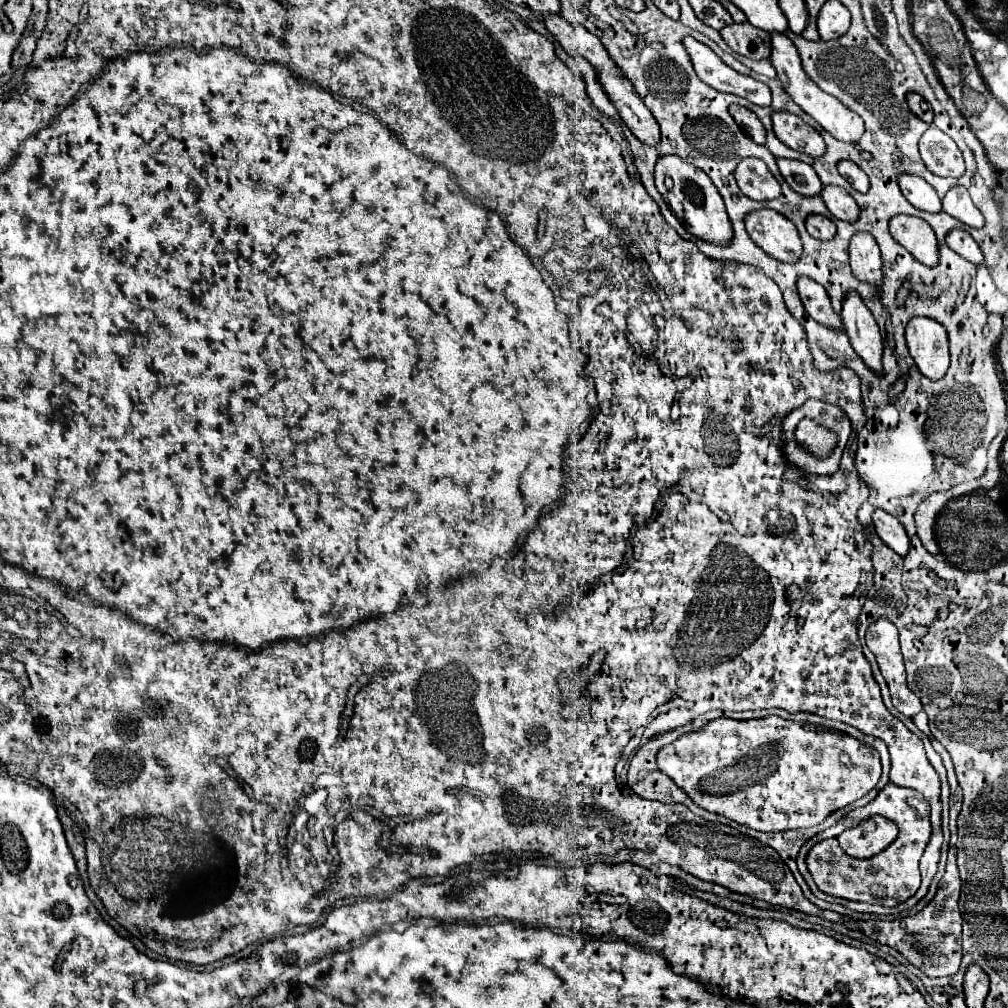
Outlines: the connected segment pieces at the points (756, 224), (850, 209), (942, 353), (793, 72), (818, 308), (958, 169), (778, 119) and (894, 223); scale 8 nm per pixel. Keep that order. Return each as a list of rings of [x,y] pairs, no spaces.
[[[763,208],[751,212],[745,220],[745,228],[753,242],[779,262],[795,264],[803,254],[803,242],[797,228],[789,218],[775,210]]]
[[[823,186],[821,198],[825,200],[825,206],[835,218],[849,222],[849,224],[855,224],[859,220],[859,206],[843,188]]]
[[[911,318],[905,336],[909,354],[921,374],[929,380],[941,380],[949,368],[949,342],[945,328],[931,318]]]
[[[771,34],[771,42],[773,42],[773,54],[771,54],[771,64],[777,72],[777,80],[781,82],[781,86],[785,88],[785,92],[793,98],[795,104],[801,106],[801,110],[805,114],[809,114],[813,120],[817,120],[833,138],[841,140],[841,142],[859,142],[859,138],[865,132],[863,126],[863,118],[859,114],[855,114],[853,110],[849,110],[847,106],[843,106],[835,96],[823,92],[801,68],[801,58],[797,54],[797,48],[793,46],[793,42],[785,36],[785,34]]]
[[[799,278],[797,290],[799,290],[801,302],[803,302],[807,314],[813,320],[817,320],[819,324],[825,324],[829,328],[843,330],[841,316],[831,308],[831,300],[829,300],[829,296],[821,284],[817,284],[809,278]]]
[[[933,124],[919,140],[919,152],[925,166],[943,178],[961,178],[965,174],[965,164],[957,144]]]
[[[789,112],[773,114],[773,132],[785,146],[797,152],[809,154],[813,158],[823,158],[825,154],[825,142],[815,128]]]
[[[899,214],[889,224],[891,236],[921,264],[933,268],[939,264],[939,242],[933,228],[915,216]]]

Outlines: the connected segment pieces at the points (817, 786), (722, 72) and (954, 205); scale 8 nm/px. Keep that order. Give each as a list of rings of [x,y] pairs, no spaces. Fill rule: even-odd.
[[[765,716],[761,720],[745,722],[717,718],[703,730],[685,734],[679,738],[679,742],[659,750],[657,764],[661,766],[661,772],[669,774],[677,786],[689,794],[689,798],[695,798],[701,808],[759,832],[783,832],[791,828],[817,826],[833,810],[865,796],[881,776],[881,760],[871,746],[865,746],[833,728],[811,722],[787,722],[779,716]],[[763,744],[775,744],[783,748],[765,748]],[[765,754],[771,754],[767,764],[763,764]]]
[[[691,36],[685,38],[683,44],[689,52],[689,58],[695,66],[697,76],[707,86],[711,86],[719,92],[729,92],[729,94],[747,98],[749,102],[753,102],[757,106],[771,104],[771,90],[767,84],[763,84],[751,76],[743,76],[743,74],[735,72],[715,52],[711,52],[711,48],[707,48],[705,44],[697,42]]]
[[[955,186],[945,194],[943,210],[971,228],[983,228],[985,226],[983,214],[977,210],[969,192],[963,186]]]

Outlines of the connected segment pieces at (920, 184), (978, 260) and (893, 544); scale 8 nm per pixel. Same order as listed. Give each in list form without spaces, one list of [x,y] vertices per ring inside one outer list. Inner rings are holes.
[[[901,176],[899,178],[899,186],[903,196],[919,210],[925,212],[941,212],[941,200],[937,196],[937,192],[923,180],[917,176]]]
[[[953,230],[951,234],[947,234],[947,246],[957,252],[961,258],[969,260],[971,264],[979,266],[983,264],[983,252],[981,248],[977,246],[977,242],[971,238],[969,232],[963,232],[963,230]]]
[[[875,510],[873,522],[875,522],[875,532],[877,532],[877,536],[879,536],[893,552],[897,552],[901,558],[905,558],[907,552],[909,552],[909,538],[907,538],[907,532],[905,532],[905,528],[901,526],[901,522],[899,522],[895,516],[891,516],[891,514],[883,512],[883,510]]]

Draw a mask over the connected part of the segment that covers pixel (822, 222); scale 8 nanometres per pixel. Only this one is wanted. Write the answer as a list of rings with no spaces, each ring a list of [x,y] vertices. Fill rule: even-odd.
[[[809,216],[805,224],[807,224],[807,232],[817,240],[831,240],[837,234],[835,224],[825,216]]]

